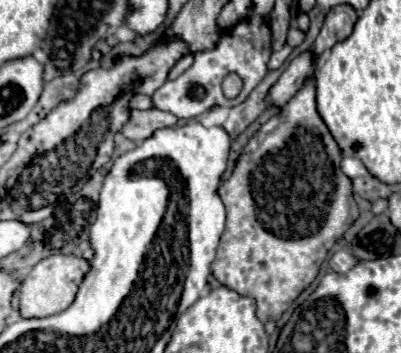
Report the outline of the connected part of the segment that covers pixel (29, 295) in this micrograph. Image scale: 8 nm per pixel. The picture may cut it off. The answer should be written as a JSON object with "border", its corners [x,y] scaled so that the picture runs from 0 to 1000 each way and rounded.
{"border":[[[130,722],[130,728],[105,734],[70,773],[70,785],[55,790],[55,802],[50,802],[50,892],[65,904],[70,898],[125,898],[125,892],[140,892],[140,887],[170,875],[170,864],[190,841],[190,819],[195,819],[209,773],[219,773],[219,739],[209,739],[204,728]]]}

